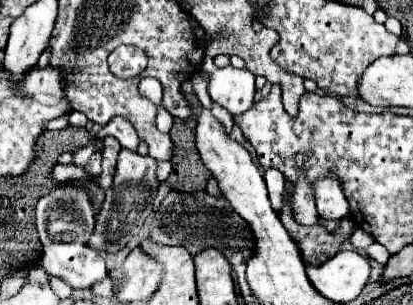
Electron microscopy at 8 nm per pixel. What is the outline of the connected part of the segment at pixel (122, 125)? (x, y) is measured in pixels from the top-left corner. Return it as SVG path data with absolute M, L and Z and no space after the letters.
M114 117L108 125L102 127L100 137L104 138L108 137L108 135L114 137L114 139L118 139L124 149L130 149L130 151L136 151L136 149L138 149L140 139L138 139L138 135L136 135L132 123L126 121L124 117Z

